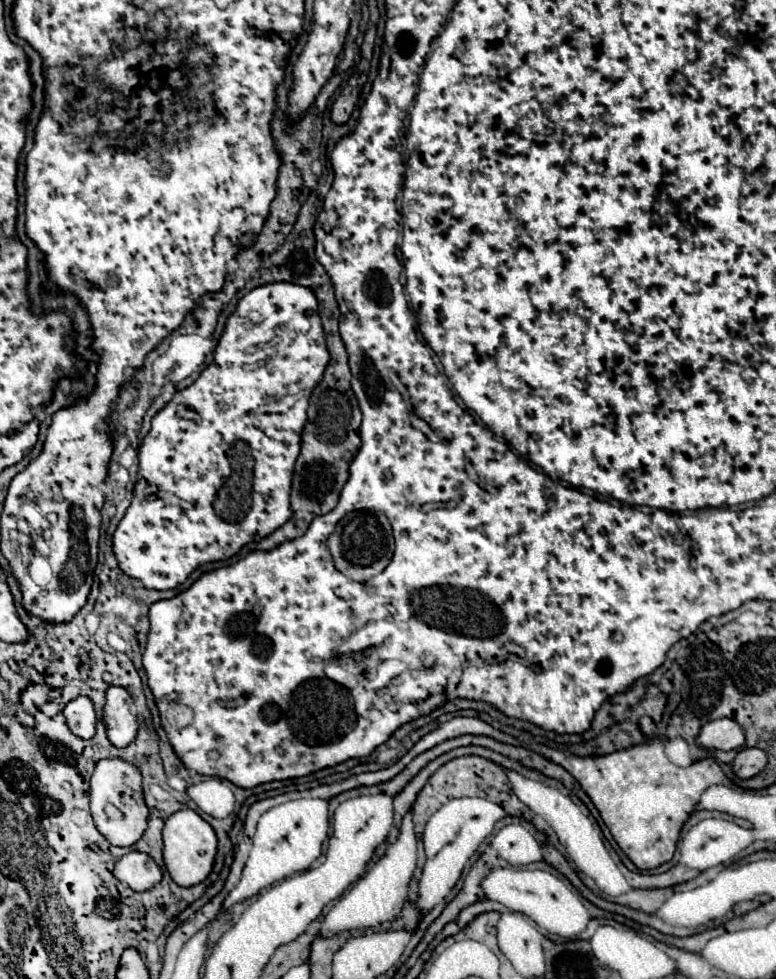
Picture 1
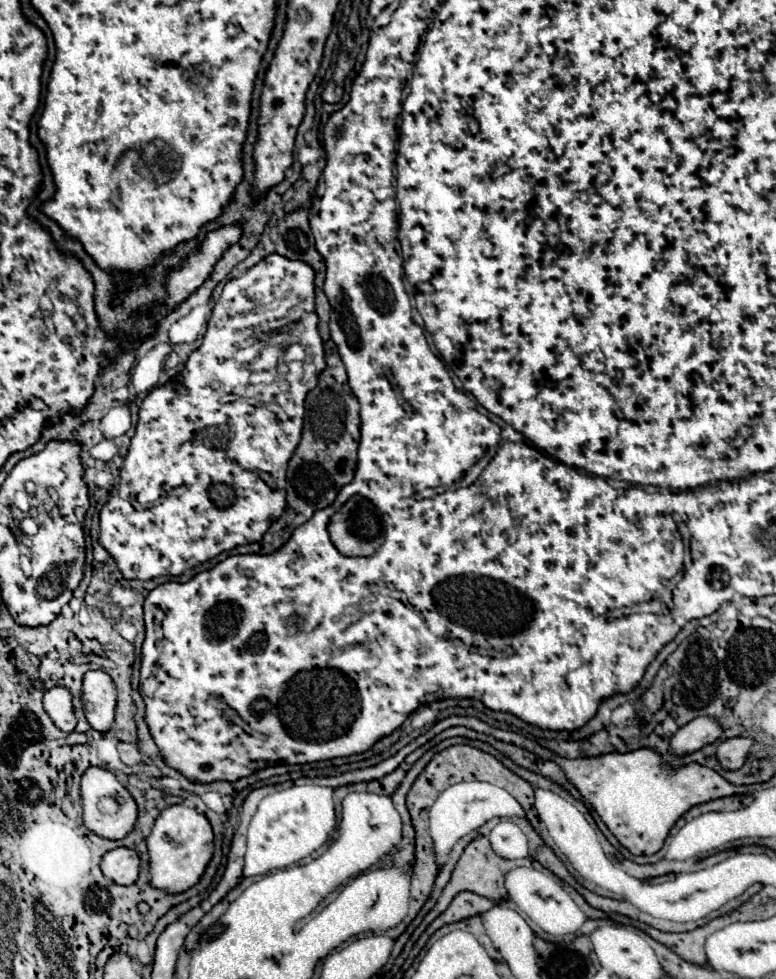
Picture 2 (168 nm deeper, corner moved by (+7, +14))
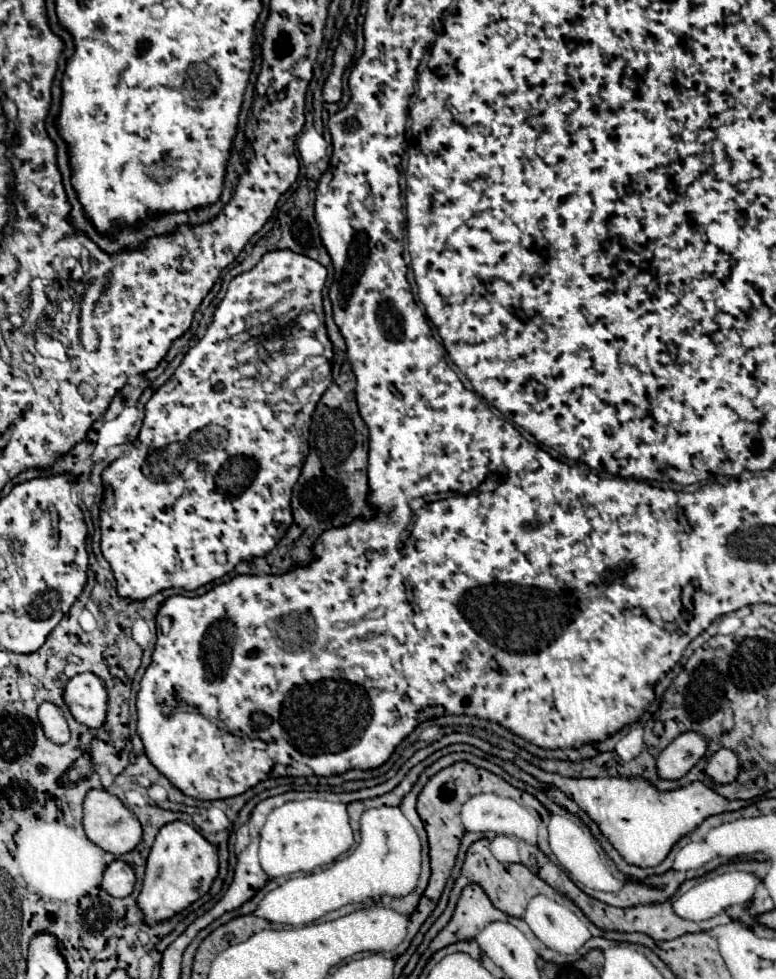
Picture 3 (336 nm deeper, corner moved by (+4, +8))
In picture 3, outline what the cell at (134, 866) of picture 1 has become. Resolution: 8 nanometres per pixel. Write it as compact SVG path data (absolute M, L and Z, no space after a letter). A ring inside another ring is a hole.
M113 860L105 874L103 874L103 882L101 886L115 898L125 898L133 892L135 886L135 870L131 864L123 862L123 860Z

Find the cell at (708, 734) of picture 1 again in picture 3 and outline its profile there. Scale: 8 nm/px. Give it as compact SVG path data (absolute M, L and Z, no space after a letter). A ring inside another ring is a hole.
M685 732L677 736L657 758L661 778L683 778L707 752L707 740L699 732Z

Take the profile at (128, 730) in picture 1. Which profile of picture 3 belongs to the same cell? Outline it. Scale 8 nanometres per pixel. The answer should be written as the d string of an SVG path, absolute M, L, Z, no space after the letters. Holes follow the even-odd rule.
M87 672L73 676L65 686L65 704L73 718L87 728L99 728L107 716L107 690L99 676Z

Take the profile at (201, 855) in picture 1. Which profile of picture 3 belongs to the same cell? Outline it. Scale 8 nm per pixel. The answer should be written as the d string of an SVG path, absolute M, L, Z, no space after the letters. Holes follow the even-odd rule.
M181 820L163 826L149 850L143 888L137 898L137 904L145 914L145 922L155 924L167 920L189 904L193 904L203 894L207 894L211 882L217 876L217 866L219 858L215 846L205 840L195 826Z

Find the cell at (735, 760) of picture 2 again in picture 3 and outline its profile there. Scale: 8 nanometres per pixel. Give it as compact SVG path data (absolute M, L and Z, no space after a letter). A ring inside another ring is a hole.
M721 748L717 750L709 760L705 772L719 784L729 784L737 778L739 774L739 758L733 750Z

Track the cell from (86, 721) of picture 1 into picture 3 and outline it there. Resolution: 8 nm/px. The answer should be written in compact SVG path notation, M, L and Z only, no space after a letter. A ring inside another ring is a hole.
M43 702L39 706L39 720L43 724L45 736L55 744L69 742L69 726L63 712L53 702Z

